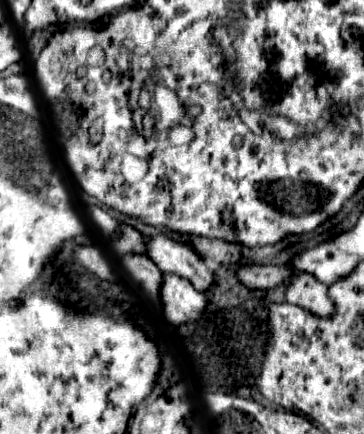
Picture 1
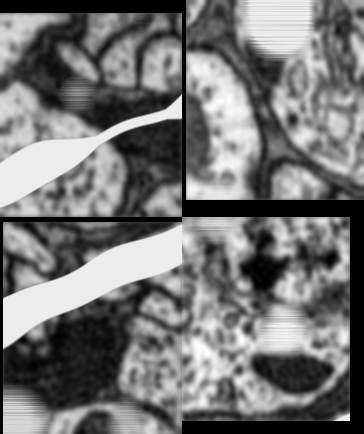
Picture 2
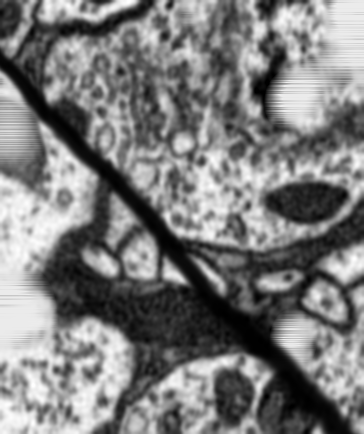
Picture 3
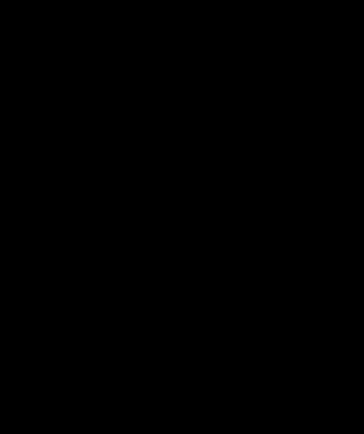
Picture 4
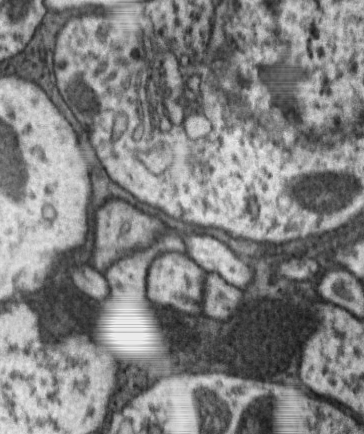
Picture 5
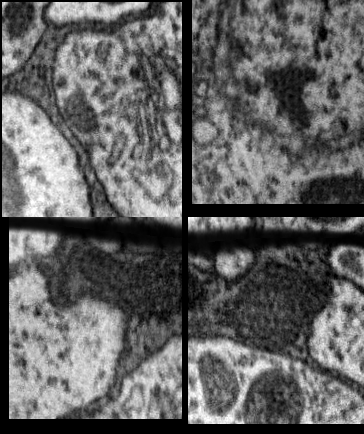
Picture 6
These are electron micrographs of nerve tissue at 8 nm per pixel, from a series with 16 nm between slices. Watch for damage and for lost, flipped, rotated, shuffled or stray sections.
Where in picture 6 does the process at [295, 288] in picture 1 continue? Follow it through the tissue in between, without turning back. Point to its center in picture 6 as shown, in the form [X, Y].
[349, 260]

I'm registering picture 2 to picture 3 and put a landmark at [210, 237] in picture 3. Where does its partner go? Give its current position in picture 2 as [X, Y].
[205, 405]

